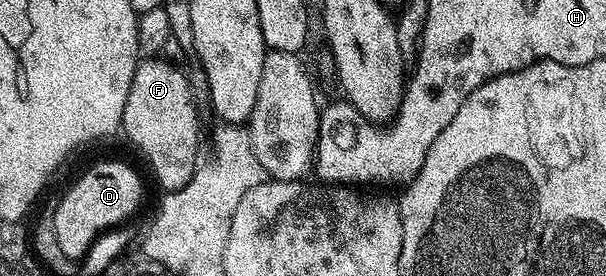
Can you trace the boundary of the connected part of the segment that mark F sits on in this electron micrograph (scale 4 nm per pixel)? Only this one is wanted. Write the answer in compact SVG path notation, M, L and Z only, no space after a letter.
M145 59L138 64L135 75L131 79L131 91L127 91L127 103L121 116L123 133L129 136L129 141L149 160L157 181L162 190L172 191L183 187L197 170L197 105L193 102L195 90L190 78L180 73L174 62L164 59Z

